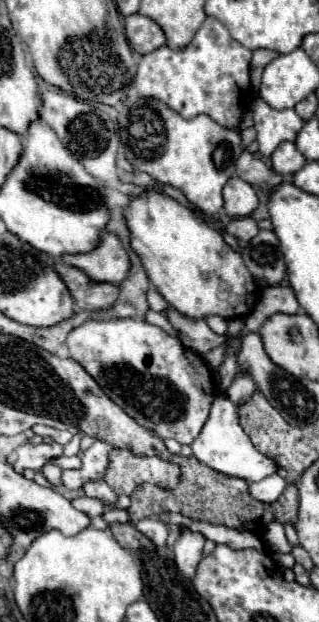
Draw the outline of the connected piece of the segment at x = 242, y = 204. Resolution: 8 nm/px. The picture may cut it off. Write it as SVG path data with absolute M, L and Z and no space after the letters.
M231 177L231 181L227 181L227 185L223 187L223 199L225 213L229 217L247 217L259 205L255 189L241 177Z

